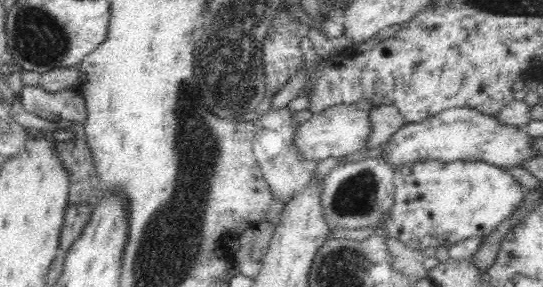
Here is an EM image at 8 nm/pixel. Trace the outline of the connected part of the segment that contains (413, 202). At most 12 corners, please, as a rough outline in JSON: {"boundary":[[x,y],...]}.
{"boundary":[[484,161],[395,168],[383,228],[418,250],[489,235],[525,191]]}

